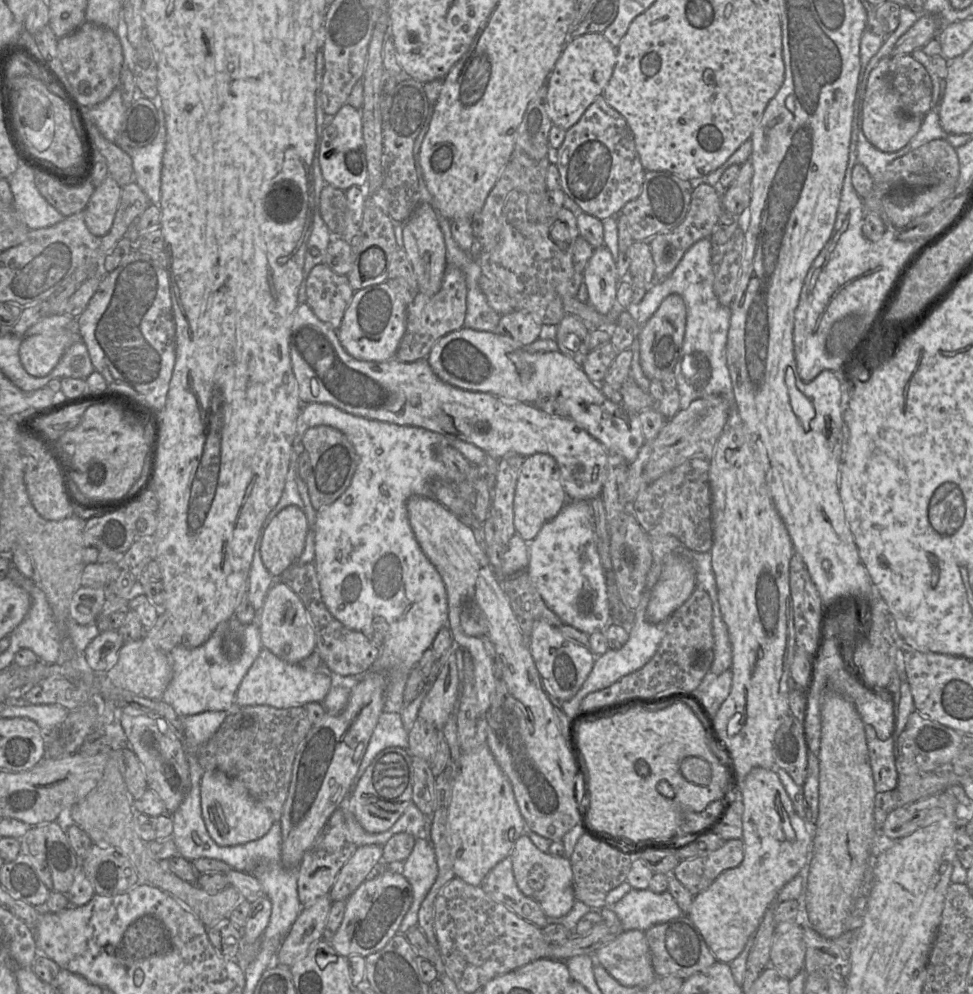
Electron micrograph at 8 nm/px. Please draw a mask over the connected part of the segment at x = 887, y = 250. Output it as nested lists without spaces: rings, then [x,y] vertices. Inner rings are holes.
[[[854,120],[848,164],[831,236],[805,277],[795,312],[794,355],[797,372],[804,382],[811,382],[825,370],[839,372],[841,363],[882,305],[899,268],[925,240],[901,241],[895,236],[895,230],[899,229],[887,227],[877,241],[870,241],[863,235],[863,200],[855,191],[851,177],[852,169],[858,163],[857,128]]]

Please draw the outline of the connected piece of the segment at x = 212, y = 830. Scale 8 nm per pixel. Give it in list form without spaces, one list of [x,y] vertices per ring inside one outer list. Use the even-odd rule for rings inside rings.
[[[205,771],[200,783],[200,792],[206,829],[219,846],[235,846],[260,839],[275,823],[268,808],[251,797],[242,782],[221,771]]]

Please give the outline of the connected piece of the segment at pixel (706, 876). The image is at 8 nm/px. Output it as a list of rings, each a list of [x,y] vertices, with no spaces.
[[[732,839],[708,855],[681,860],[670,875],[696,896],[706,890],[722,872],[739,866],[743,857],[742,839]]]

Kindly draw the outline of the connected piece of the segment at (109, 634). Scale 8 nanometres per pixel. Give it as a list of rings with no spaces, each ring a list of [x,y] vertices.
[[[117,630],[102,632],[86,647],[82,655],[84,662],[91,671],[105,673],[116,663],[124,644]]]

